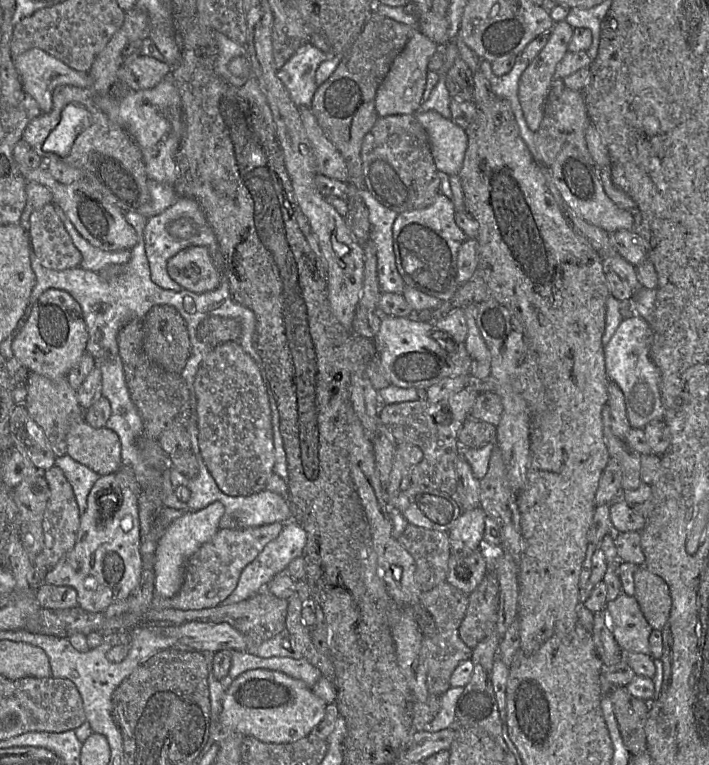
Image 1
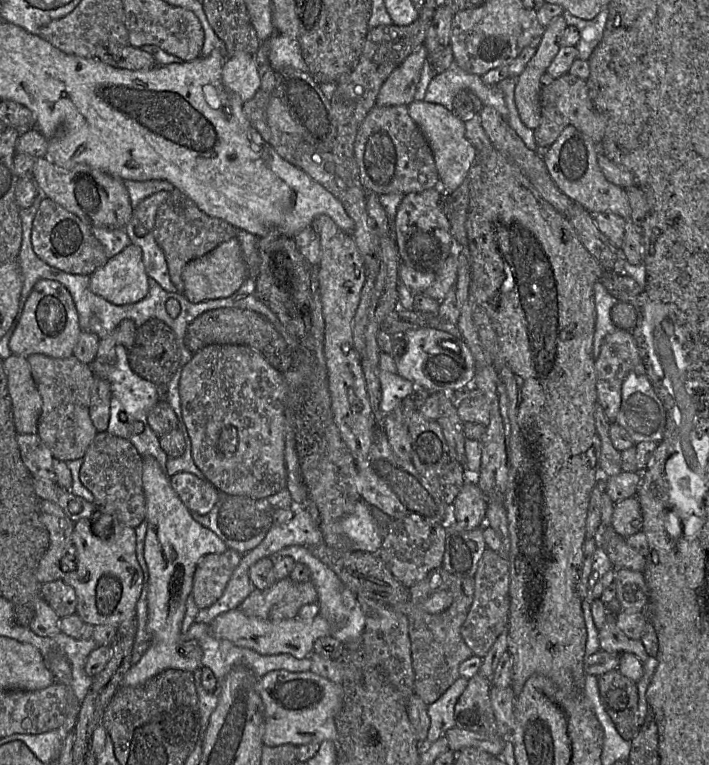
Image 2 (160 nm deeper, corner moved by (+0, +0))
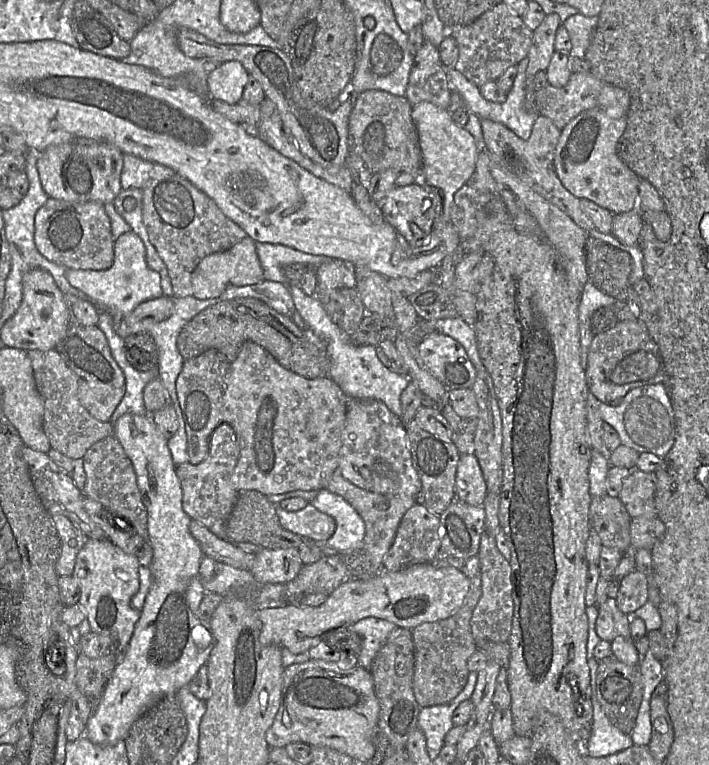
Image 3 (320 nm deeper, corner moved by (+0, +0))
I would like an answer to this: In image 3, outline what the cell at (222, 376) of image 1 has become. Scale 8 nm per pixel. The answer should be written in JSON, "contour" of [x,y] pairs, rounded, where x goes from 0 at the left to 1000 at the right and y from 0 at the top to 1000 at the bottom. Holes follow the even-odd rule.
{"contour":[[[347,446],[340,452],[333,469],[323,471],[303,456],[296,456],[283,464],[260,472],[258,481],[248,498],[248,512],[255,531],[261,563],[264,569],[264,592],[269,607],[281,607],[295,592],[296,573],[302,562],[313,553],[320,553],[330,561],[337,583],[337,599],[326,622],[326,630],[334,641],[361,641],[372,647],[398,646],[417,641],[453,641],[461,637],[471,617],[478,614],[478,593],[482,584],[482,566],[487,558],[488,539],[494,520],[467,493],[434,495],[399,480],[377,458],[355,446]]]}

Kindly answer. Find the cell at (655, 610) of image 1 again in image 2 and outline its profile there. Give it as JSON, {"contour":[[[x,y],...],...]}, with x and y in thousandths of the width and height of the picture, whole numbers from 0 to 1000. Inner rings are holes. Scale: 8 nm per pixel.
{"contour":[[[863,689],[849,692],[845,708],[856,722],[866,742],[883,742],[907,749],[911,737],[910,727],[889,715],[883,703],[873,699]]]}

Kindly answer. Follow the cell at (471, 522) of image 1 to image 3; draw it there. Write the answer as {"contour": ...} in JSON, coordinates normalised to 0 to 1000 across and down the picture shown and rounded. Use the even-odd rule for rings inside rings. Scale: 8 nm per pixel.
{"contour":[[[670,593],[649,596],[643,620],[643,651],[666,661],[681,661],[687,633]]]}

